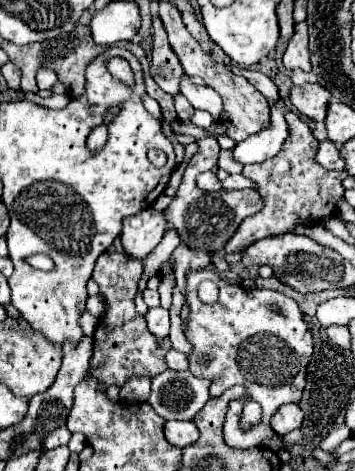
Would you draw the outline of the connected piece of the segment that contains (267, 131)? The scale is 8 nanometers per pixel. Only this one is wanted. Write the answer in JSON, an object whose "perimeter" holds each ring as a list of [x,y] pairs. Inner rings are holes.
{"perimeter":[[[284,102],[276,108],[272,108],[272,118],[270,118],[270,128],[264,128],[258,134],[248,136],[234,148],[234,158],[240,164],[254,164],[254,162],[264,162],[268,158],[274,158],[284,140],[288,138],[288,126],[284,120]]]}

